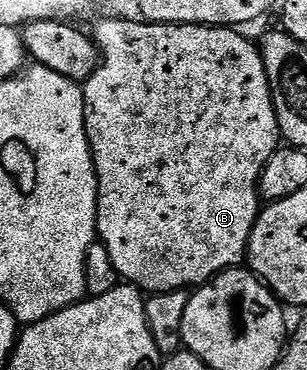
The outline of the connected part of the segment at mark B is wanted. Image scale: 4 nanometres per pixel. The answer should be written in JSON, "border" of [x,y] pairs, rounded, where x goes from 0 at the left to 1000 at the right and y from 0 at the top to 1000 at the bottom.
{"border":[[[342,49],[296,81],[296,100],[329,143],[329,168],[303,203],[270,224],[277,354],[316,468],[316,638],[326,662],[342,662],[342,686],[355,695],[358,714],[407,749],[397,754],[410,765],[443,773],[463,789],[528,795],[661,773],[720,732],[782,722],[801,705],[811,641],[844,576],[837,500],[870,432],[883,432],[889,414],[919,392],[922,376],[896,314],[850,138],[827,116],[821,124],[785,86],[739,70],[443,57]]]}

